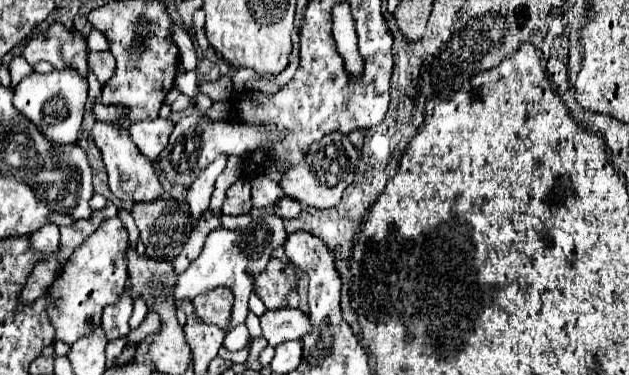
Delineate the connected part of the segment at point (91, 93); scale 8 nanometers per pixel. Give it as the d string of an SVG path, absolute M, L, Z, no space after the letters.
M89 70L87 82L88 82L88 96L94 98L95 100L99 100L102 94L102 86L98 82L97 77L92 72L92 70Z

